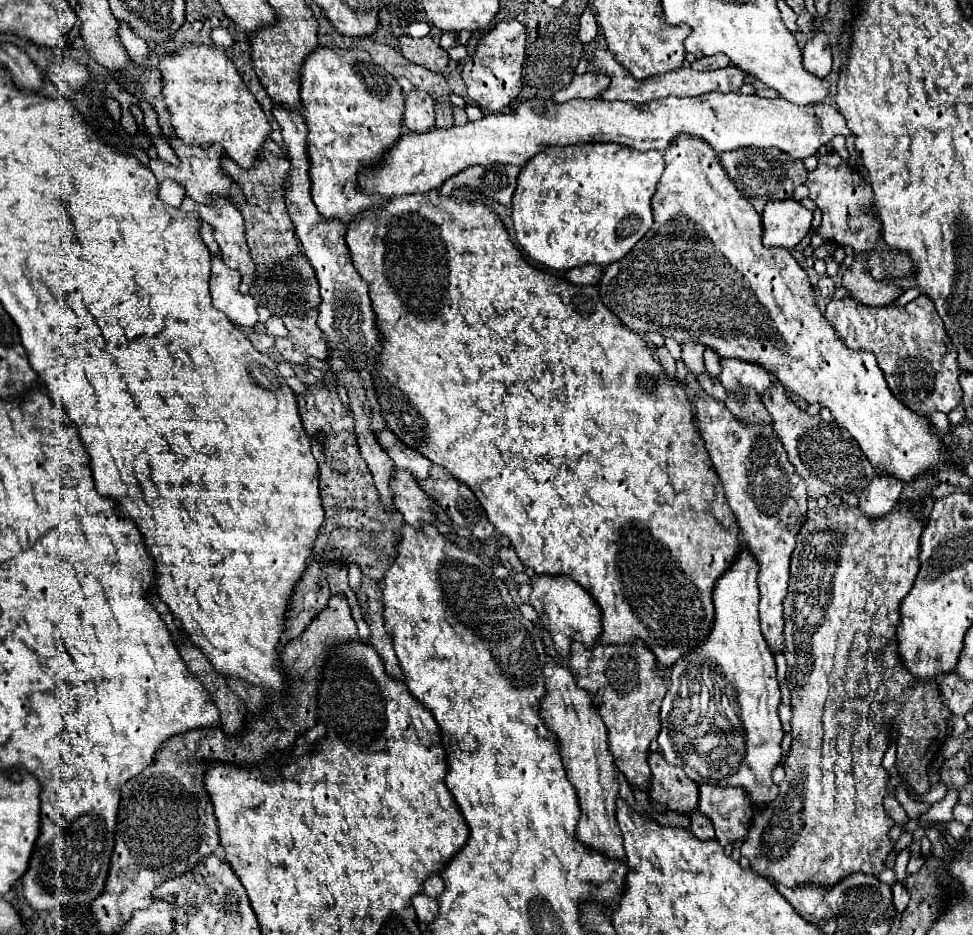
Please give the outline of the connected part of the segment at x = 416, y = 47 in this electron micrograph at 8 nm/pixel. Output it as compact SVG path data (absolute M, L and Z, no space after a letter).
M405 35L399 39L399 45L401 45L401 53L407 61L421 65L433 73L443 73L447 69L449 55L431 37L413 39L413 37Z

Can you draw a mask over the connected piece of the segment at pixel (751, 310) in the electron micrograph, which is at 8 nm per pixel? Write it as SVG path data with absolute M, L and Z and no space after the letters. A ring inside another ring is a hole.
M677 137L673 139L673 145L669 145L669 149L665 149L665 171L661 175L661 181L657 183L657 193L653 195L653 227L649 229L649 233L645 233L645 237L621 259L615 261L611 267L607 267L603 271L603 277L599 281L599 293L601 299L605 303L605 307L617 315L625 327L629 327L631 331L645 335L649 331L661 333L663 337L673 337L677 343L685 343L685 341L697 341L705 347L711 347L721 359L741 359L741 361L749 361L749 363L757 363L761 367L765 367L765 371L769 375L773 375L783 387L785 391L799 395L801 399L805 399L809 405L817 403L821 407L827 407L837 425L841 425L841 429L849 431L853 435L853 439L859 443L861 451L867 455L867 459L871 461L871 465L879 471L879 475L891 475L897 477L901 483L911 483L915 481L919 475L927 473L927 471L941 471L945 465L957 465L953 459L953 451L949 447L945 447L945 443L941 441L941 437L933 431L931 421L925 415L913 413L909 407L901 405L901 401L897 401L897 397L893 397L893 393L889 391L889 385L875 361L873 353L865 353L865 351L851 351L847 349L835 335L835 331L831 329L831 325L827 323L827 319L823 317L823 313L819 311L819 307L815 305L815 291L807 279L807 273L799 267L799 263L795 261L795 257L787 251L787 249L769 249L761 243L761 215L753 209L753 205L739 193L739 189L735 187L735 183L729 179L729 175L725 173L725 169L719 163L717 153L713 153L713 149L709 145L705 145L705 141L697 139L697 137Z

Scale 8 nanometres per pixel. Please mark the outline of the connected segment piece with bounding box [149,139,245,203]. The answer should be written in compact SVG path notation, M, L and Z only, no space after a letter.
M173 139L171 141L171 147L177 153L181 165L179 167L173 167L173 165L161 161L161 159L153 159L151 165L149 165L149 169L153 171L157 183L159 181L165 181L165 179L177 181L179 185L185 187L187 197L191 197L197 203L203 203L203 201L209 201L211 203L211 197L213 195L225 197L229 201L245 201L245 197L241 197L239 185L221 169L221 159L223 159L221 145L185 145L183 141Z

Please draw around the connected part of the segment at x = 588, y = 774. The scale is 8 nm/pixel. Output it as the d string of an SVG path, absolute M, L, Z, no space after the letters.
M549 661L543 669L547 697L541 703L541 717L545 719L547 727L553 729L561 743L561 757L567 771L567 779L577 789L579 805L581 805L581 819L577 825L577 839L585 845L615 857L625 859L623 851L623 837L615 821L615 803L619 793L619 781L615 771L615 757L609 749L607 729L601 717L595 713L591 697L587 691L579 689L573 681L573 675L567 667L561 667Z

